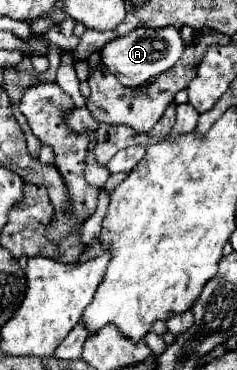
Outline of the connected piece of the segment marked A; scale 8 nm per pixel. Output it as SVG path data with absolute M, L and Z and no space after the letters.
M168 26L162 28L160 32L156 30L146 30L146 28L136 28L126 36L118 36L114 40L110 40L102 50L100 50L100 60L104 64L104 68L114 74L122 85L126 87L136 87L144 84L146 80L166 72L168 68L172 68L180 56L182 56L184 44L182 44L182 36L176 28Z

